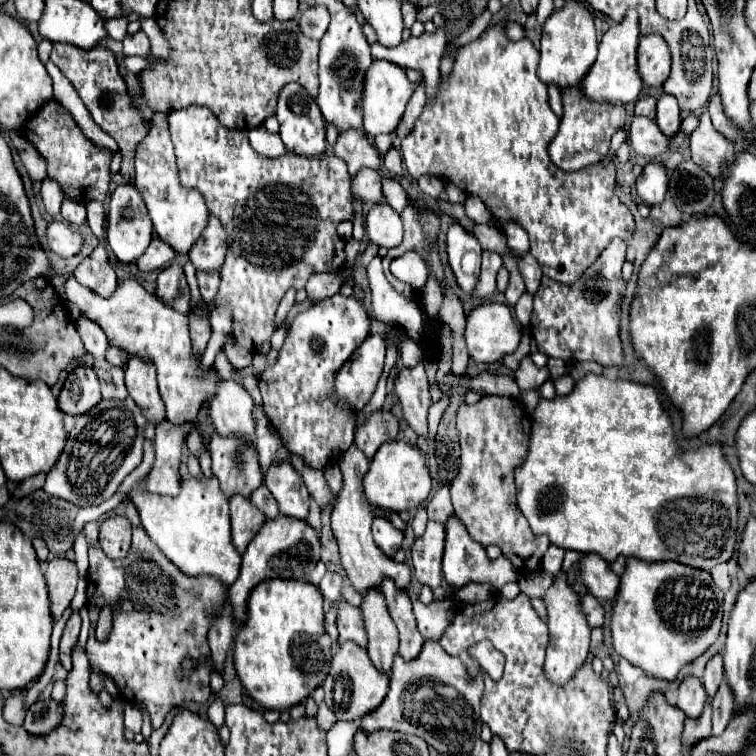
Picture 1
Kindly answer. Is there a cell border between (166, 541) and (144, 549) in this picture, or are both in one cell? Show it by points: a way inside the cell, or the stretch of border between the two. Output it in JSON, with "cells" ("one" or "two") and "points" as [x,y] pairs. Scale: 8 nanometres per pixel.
{"cells":"two","points":[[122,503],[133,504],[136,507],[141,525],[150,537],[150,540],[186,576],[200,577],[208,575],[220,579],[220,582],[228,588]]}

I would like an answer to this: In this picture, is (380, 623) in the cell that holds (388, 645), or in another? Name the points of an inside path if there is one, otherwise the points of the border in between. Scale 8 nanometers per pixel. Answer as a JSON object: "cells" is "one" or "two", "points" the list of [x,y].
{"cells":"one","points":[[390,634]]}

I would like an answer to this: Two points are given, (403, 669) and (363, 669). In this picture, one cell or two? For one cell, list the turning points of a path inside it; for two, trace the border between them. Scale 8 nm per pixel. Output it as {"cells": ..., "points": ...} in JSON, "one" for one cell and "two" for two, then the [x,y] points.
{"cells":"two","points":[[362,717],[363,715],[368,715],[368,712],[375,711],[385,700],[389,690],[389,675]]}

